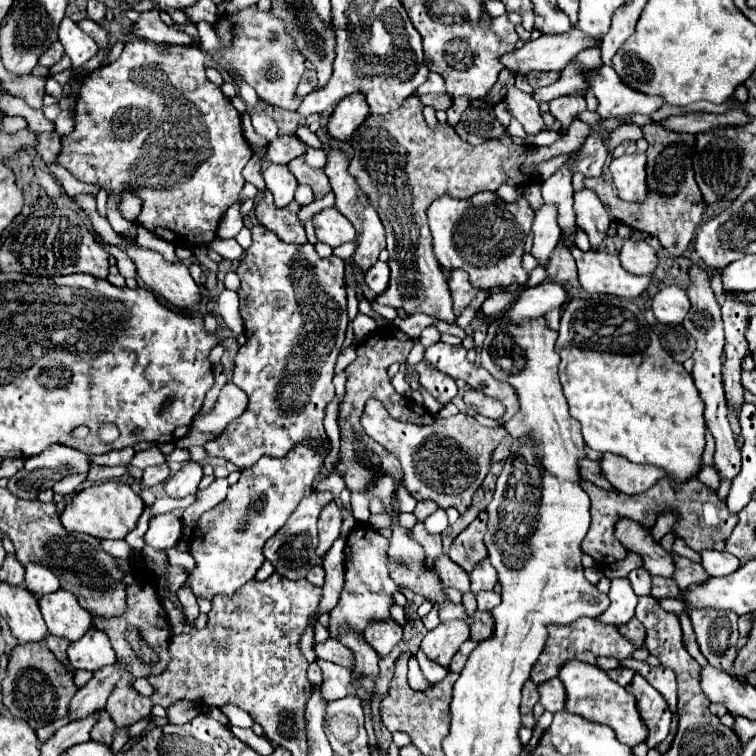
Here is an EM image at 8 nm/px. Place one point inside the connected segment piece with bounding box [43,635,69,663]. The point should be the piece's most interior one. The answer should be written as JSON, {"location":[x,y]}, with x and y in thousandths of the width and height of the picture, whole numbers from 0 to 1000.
{"location":[77,854]}

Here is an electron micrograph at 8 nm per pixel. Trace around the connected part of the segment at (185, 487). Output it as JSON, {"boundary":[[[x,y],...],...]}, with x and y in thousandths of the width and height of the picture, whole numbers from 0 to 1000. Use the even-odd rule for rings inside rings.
{"boundary":[[[250,610],[245,612],[231,628],[226,628],[218,639],[218,649],[226,657],[245,657],[250,652],[261,649],[261,642],[269,631],[269,615]]]}

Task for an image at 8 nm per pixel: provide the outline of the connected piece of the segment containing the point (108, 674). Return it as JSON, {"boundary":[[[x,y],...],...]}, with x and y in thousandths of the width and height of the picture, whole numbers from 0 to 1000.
{"boundary":[[[155,877],[136,882],[123,890],[123,898],[102,914],[91,933],[91,951],[107,951],[123,940],[139,935],[144,919],[149,917],[149,903],[155,903],[155,893],[160,893],[165,882],[155,882]]]}

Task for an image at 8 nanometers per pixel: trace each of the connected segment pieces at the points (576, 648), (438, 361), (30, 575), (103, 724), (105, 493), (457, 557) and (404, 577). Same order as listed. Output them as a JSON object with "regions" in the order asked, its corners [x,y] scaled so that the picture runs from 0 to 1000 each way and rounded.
{"regions":[[[[771,816],[771,819],[763,819],[758,827],[731,827],[726,829],[726,845],[721,851],[721,858],[702,888],[702,901],[713,906],[718,901],[737,896],[739,880],[747,877],[750,872],[766,872],[766,874],[787,880],[790,869],[811,866],[813,872],[827,872],[827,869],[835,869],[837,861],[843,861],[843,856],[827,840],[821,840],[813,827],[798,827],[790,819]]],[[[578,451],[562,462],[560,478],[565,483],[570,483],[573,488],[594,496],[602,504],[612,501],[626,515],[639,517],[642,522],[647,522],[652,528],[660,528],[668,536],[668,549],[660,554],[663,562],[668,562],[671,554],[684,546],[687,530],[684,530],[679,512],[673,507],[652,501],[649,493],[631,485],[628,480],[620,480],[615,475],[615,459],[612,456],[591,456],[586,451]]],[[[38,745],[36,758],[33,758],[33,776],[44,787],[60,787],[60,784],[70,784],[78,779],[78,766],[62,750]]],[[[134,940],[131,954],[128,954],[128,959],[123,962],[123,967],[120,967],[120,980],[147,985],[147,983],[149,983],[149,964],[152,964],[152,959],[149,959],[147,948],[142,946],[142,940]]],[[[139,636],[104,649],[83,673],[81,692],[94,705],[115,705],[131,713],[165,713],[171,702],[179,700],[192,668],[187,657],[165,639]]],[[[636,676],[634,684],[597,718],[594,737],[618,758],[623,758],[626,750],[636,745],[636,739],[644,739],[644,729],[639,718],[642,687],[644,687],[644,676]]],[[[528,694],[520,697],[520,710],[517,710],[517,721],[515,721],[512,731],[515,731],[520,739],[530,742],[530,747],[515,747],[515,753],[517,753],[520,769],[522,769],[533,782],[546,782],[546,784],[552,784],[552,787],[560,787],[560,790],[567,792],[570,798],[578,798],[583,821],[594,821],[594,819],[612,819],[612,821],[618,821],[612,800],[597,800],[597,798],[591,798],[591,790],[589,790],[589,782],[586,782],[586,771],[581,769],[578,758],[575,758],[575,755],[565,755],[565,753],[560,750],[562,731],[560,731],[560,726],[541,710],[541,700],[528,697]]]]}

